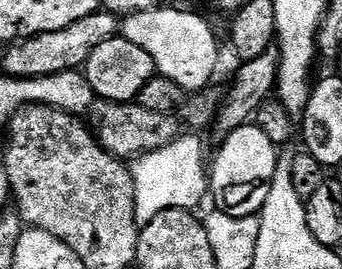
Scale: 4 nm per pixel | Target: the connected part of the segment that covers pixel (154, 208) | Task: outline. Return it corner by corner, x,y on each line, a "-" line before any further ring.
185,132
167,143
163,148
142,154
132,163
133,179
135,180
135,216
138,227
146,226
159,212
168,210
196,211
201,202
201,186
203,190
203,174
201,178
201,142
196,133

